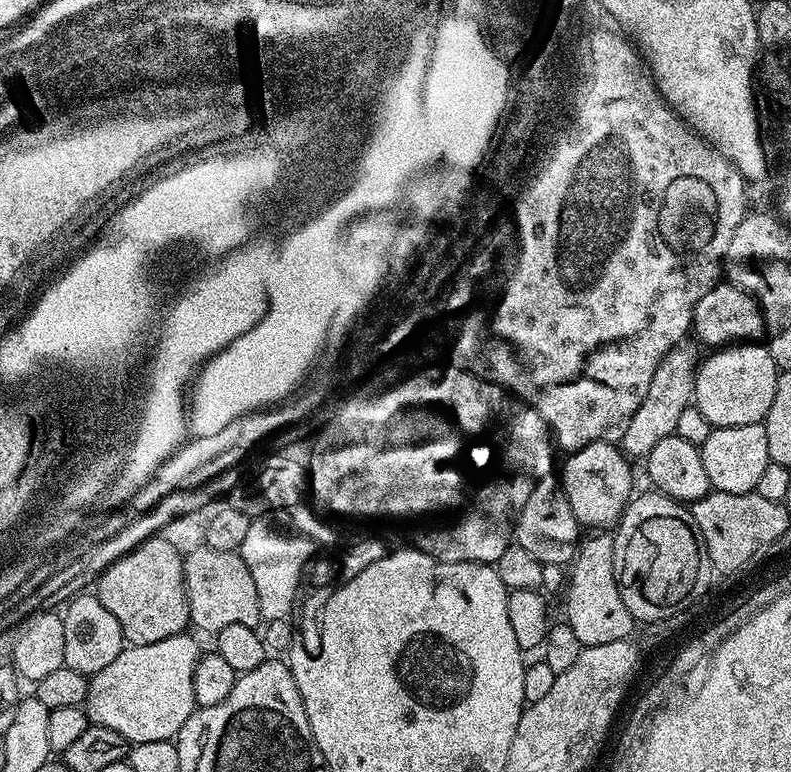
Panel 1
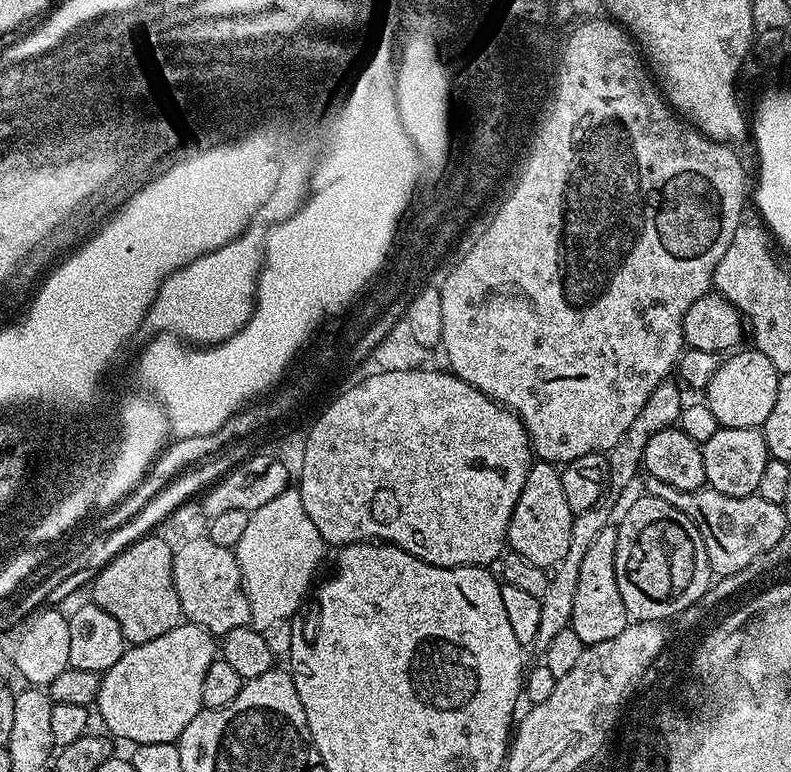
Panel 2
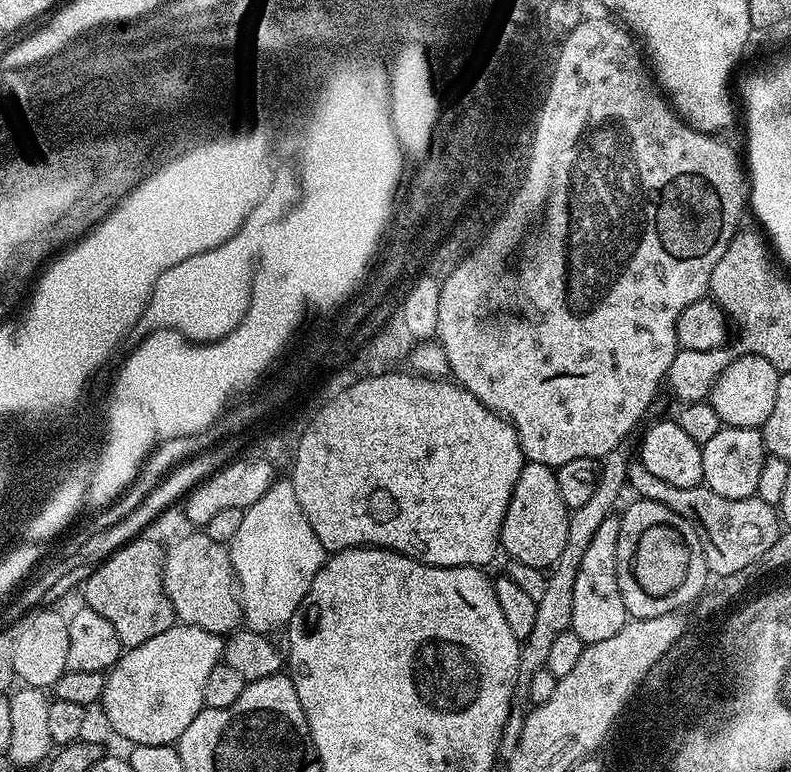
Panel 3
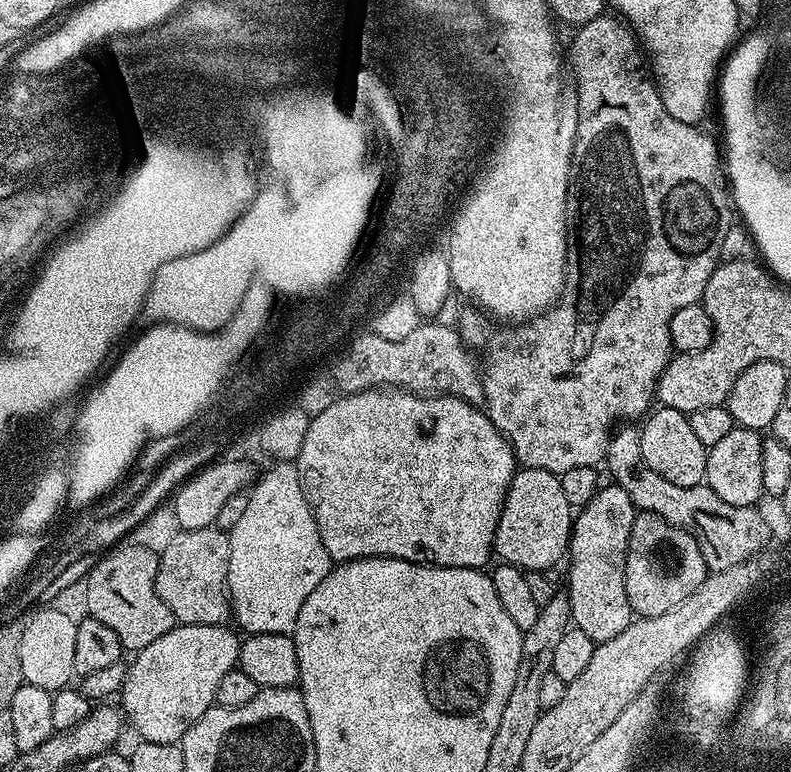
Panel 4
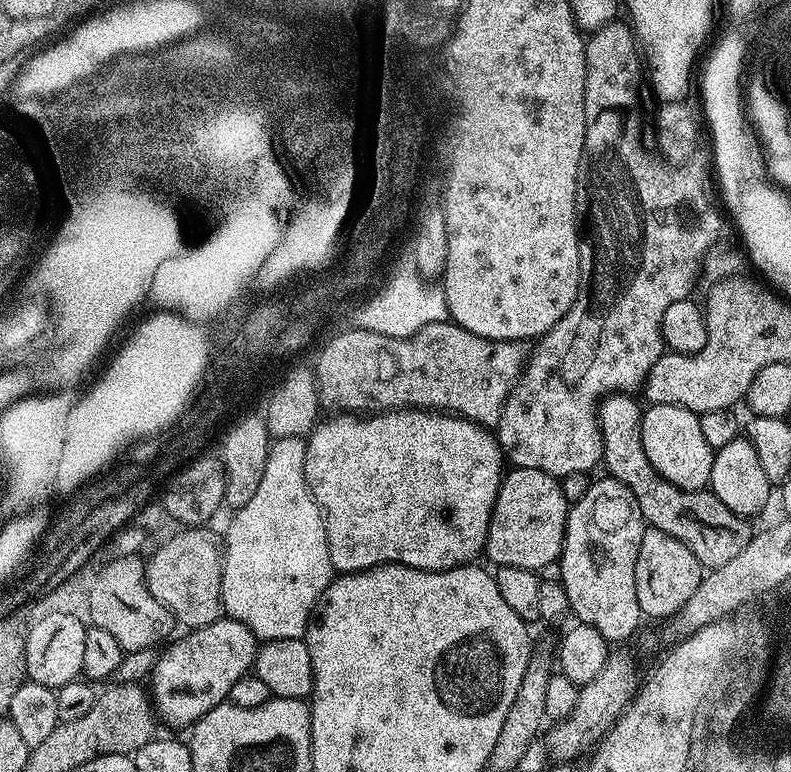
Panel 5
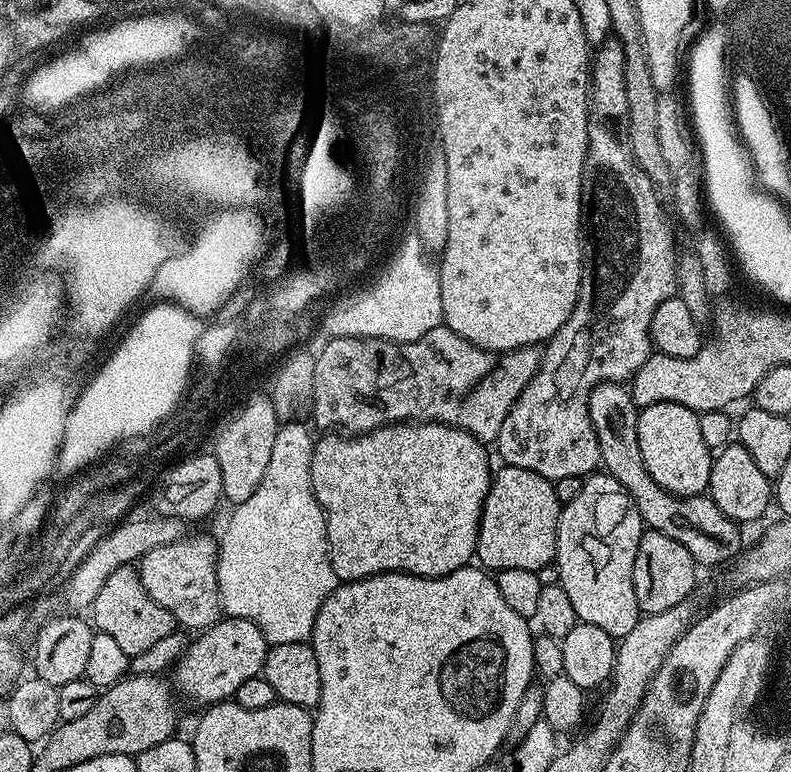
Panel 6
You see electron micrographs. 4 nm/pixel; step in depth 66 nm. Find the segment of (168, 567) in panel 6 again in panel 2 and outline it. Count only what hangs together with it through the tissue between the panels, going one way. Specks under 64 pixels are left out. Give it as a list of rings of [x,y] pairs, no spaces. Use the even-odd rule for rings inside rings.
[[[207,538],[186,542],[185,545],[177,547],[173,551],[172,577],[174,578],[174,590],[178,594],[178,602],[180,603],[180,614],[187,623],[204,628],[216,638],[223,638],[230,630],[238,630],[251,625],[250,602],[244,592],[244,579],[233,549],[218,546],[218,542]]]

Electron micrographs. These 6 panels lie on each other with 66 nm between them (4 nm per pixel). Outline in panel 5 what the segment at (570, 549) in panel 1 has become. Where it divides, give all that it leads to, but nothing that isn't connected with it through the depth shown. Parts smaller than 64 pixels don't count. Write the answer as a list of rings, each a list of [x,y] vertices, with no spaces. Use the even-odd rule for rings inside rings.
[[[513,467],[511,470],[505,471],[504,478],[500,482],[498,490],[498,498],[494,502],[494,510],[490,518],[490,526],[488,527],[488,541],[484,544],[484,552],[493,560],[496,566],[522,566],[526,570],[536,572],[546,564],[546,562],[554,562],[560,559],[560,552],[564,549],[564,531],[566,530],[566,522],[568,521],[568,509],[570,502],[566,498],[566,494],[562,494],[562,486],[560,480],[555,476],[546,474],[542,470],[530,470],[529,468]]]

